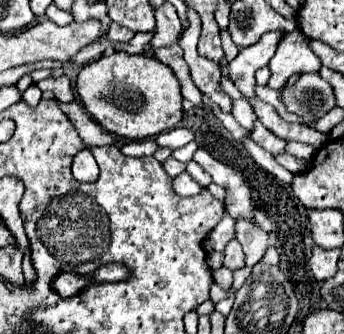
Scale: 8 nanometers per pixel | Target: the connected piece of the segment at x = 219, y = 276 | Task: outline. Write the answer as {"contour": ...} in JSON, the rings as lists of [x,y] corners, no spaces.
{"contour":[[[222,266],[221,268],[214,270],[212,272],[213,280],[216,281],[219,285],[222,285],[224,289],[228,289],[228,287],[231,287],[233,283],[233,272]]]}

